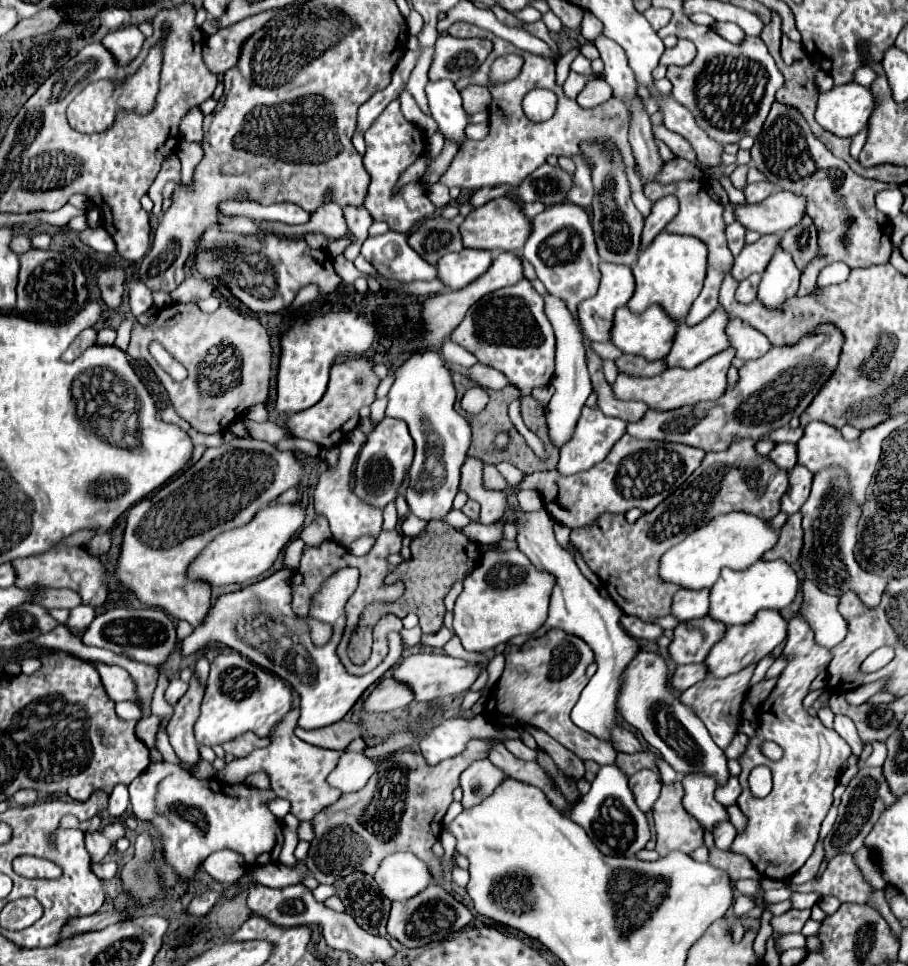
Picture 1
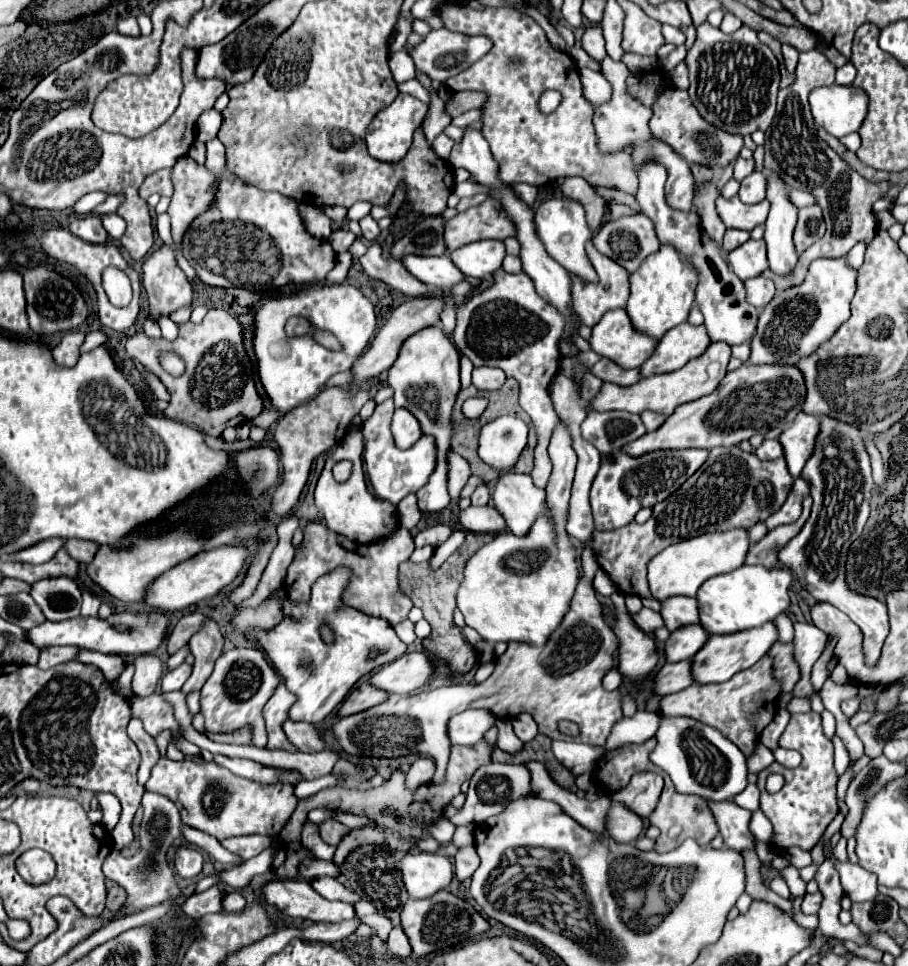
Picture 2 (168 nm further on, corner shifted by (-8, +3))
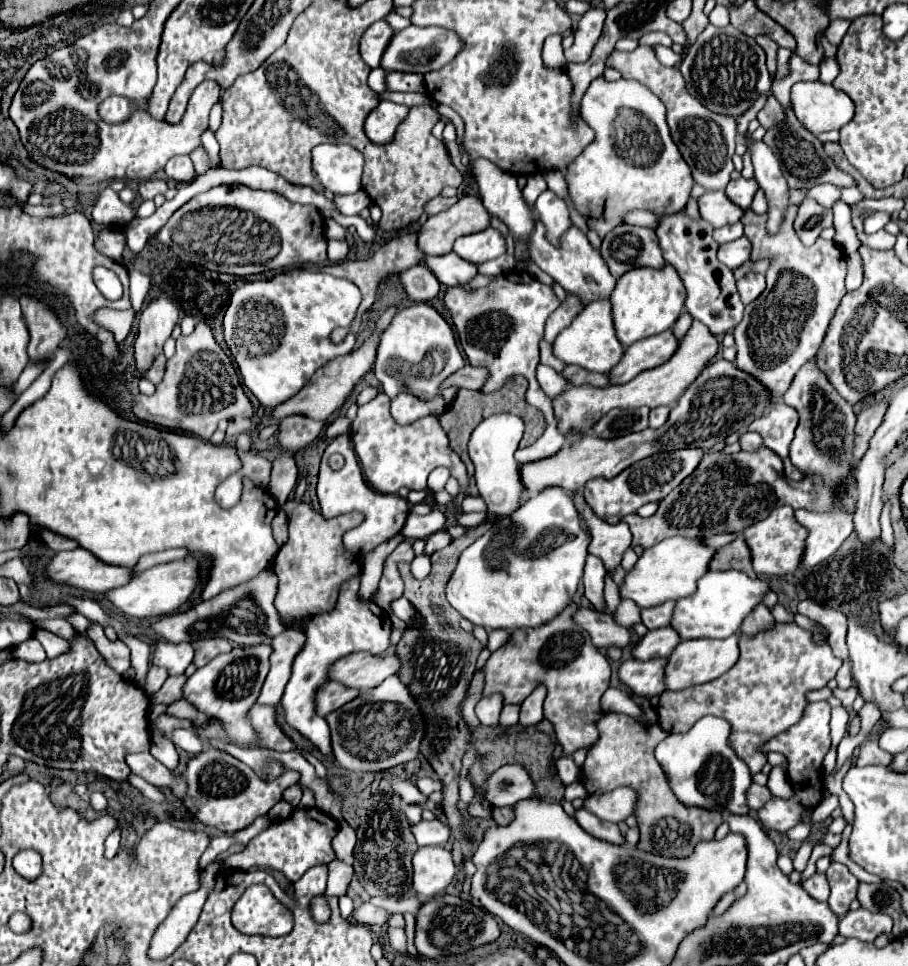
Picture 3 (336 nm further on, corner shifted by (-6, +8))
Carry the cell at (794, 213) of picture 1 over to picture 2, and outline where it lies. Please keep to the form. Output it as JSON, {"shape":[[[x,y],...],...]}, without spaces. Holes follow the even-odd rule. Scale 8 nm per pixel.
{"shape":[[[717,197],[715,205],[717,205],[717,213],[727,229],[751,231],[755,225],[765,223],[765,217],[769,211],[769,201],[761,201],[757,205],[745,205],[745,203],[741,203],[739,197],[731,197],[731,199]]]}

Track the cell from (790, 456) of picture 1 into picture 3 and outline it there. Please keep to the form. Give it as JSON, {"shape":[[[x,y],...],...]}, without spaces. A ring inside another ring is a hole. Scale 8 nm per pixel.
{"shape":[[[745,432],[739,442],[741,442],[741,448],[747,452],[755,452],[755,448],[763,446],[763,438],[757,432]]]}

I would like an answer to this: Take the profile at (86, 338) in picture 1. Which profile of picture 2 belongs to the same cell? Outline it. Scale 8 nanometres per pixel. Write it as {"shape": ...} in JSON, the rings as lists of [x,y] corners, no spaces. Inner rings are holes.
{"shape":[[[79,331],[65,333],[63,339],[51,349],[53,361],[61,367],[73,367],[79,359],[79,345],[83,343],[83,339],[85,339],[85,335]]]}

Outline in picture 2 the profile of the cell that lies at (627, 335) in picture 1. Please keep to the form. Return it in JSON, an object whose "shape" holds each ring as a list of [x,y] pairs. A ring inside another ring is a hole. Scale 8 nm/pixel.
{"shape":[[[611,309],[605,313],[591,329],[589,337],[589,345],[597,355],[615,361],[623,369],[639,367],[641,361],[653,353],[655,343],[657,339],[645,337],[633,329],[625,309]]]}

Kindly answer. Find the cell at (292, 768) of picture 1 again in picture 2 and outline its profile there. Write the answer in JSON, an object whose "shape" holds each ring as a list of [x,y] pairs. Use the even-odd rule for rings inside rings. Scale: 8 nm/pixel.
{"shape":[[[279,683],[277,689],[273,691],[271,699],[269,699],[267,705],[263,707],[263,717],[265,717],[267,733],[269,733],[267,749],[287,749],[287,751],[295,751],[295,749],[289,745],[289,741],[285,741],[285,733],[281,733],[281,721],[287,719],[287,709],[289,709],[289,705],[293,705],[293,701],[295,701],[293,693],[289,693],[283,683]]]}

